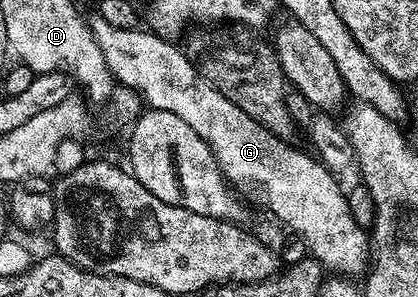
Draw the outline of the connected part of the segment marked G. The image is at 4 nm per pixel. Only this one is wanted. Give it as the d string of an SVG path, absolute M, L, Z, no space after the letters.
M98 16L91 19L90 29L92 39L98 44L113 79L121 87L135 90L145 107L162 112L174 112L174 116L179 116L186 124L190 124L190 128L194 128L194 132L198 132L198 136L206 140L229 187L235 188L241 195L249 194L256 202L264 201L268 205L269 212L278 221L285 222L308 245L307 253L315 258L321 267L328 269L329 266L332 269L329 271L340 276L356 276L352 274L365 273L370 262L369 231L365 227L363 230L356 223L347 196L340 191L339 184L332 179L335 178L333 171L329 170L323 162L317 160L311 153L308 155L295 150L295 145L283 142L281 138L271 134L265 126L258 124L258 120L246 116L246 112L242 112L238 104L226 100L226 96L222 96L222 92L218 92L214 84L210 84L202 77L200 69L189 60L187 53L181 47L180 50L176 47L175 41L159 38L148 28L134 30L113 28Z

